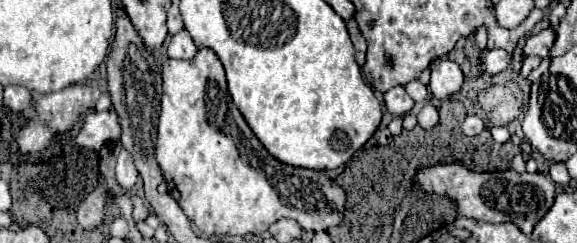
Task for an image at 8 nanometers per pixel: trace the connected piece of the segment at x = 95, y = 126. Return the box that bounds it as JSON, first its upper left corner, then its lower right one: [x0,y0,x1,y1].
[76,111,120,151]

